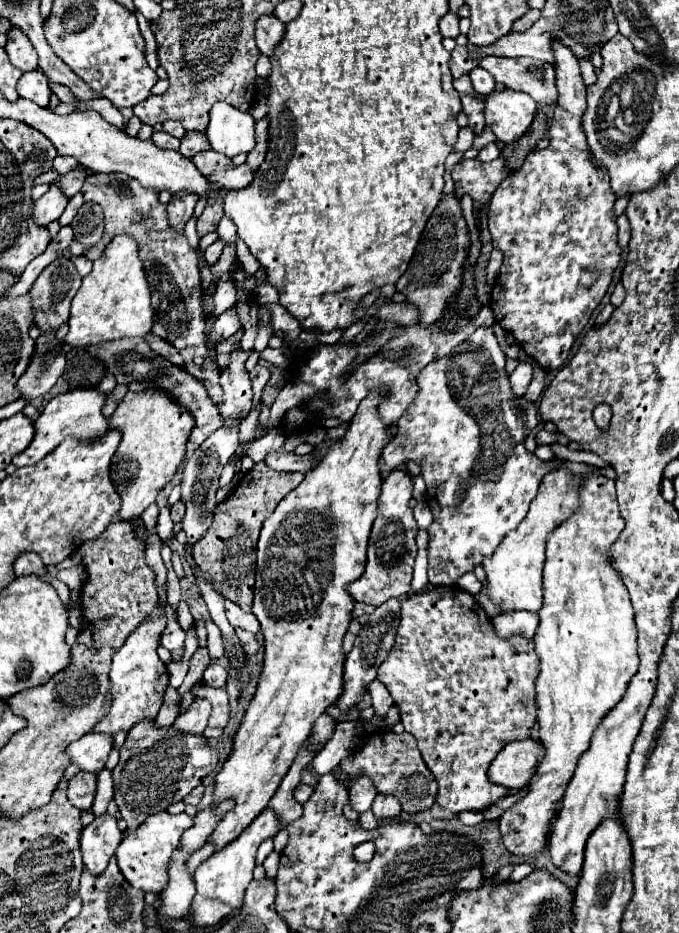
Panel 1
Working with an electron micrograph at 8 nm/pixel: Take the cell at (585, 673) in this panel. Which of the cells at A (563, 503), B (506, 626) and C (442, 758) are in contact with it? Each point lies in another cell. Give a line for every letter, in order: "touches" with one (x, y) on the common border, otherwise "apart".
A: touches (549, 534)
B: touches (538, 625)
C: touches (535, 678)

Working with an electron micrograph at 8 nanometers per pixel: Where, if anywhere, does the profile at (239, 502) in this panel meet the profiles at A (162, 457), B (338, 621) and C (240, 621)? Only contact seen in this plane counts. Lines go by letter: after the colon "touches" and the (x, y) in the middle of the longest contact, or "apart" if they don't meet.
A: apart
B: touches (258, 539)
C: touches (238, 605)

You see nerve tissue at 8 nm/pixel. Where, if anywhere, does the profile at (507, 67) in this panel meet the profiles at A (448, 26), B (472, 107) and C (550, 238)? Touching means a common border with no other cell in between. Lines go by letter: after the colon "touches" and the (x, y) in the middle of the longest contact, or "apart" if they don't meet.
A: apart
B: apart
C: touches (555, 84)

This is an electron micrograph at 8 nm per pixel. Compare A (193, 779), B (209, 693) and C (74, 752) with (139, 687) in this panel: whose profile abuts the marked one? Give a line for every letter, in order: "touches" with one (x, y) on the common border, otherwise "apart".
A: touches (140, 720)
B: apart
C: touches (104, 732)

